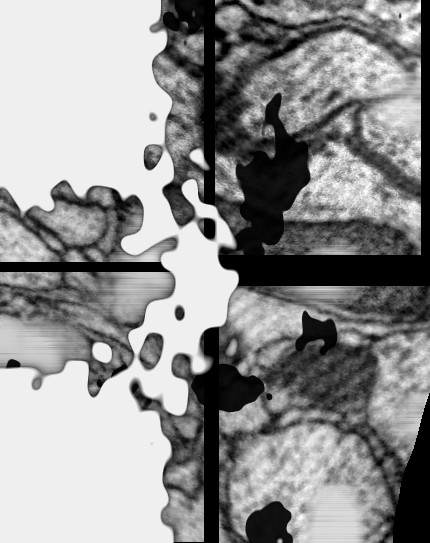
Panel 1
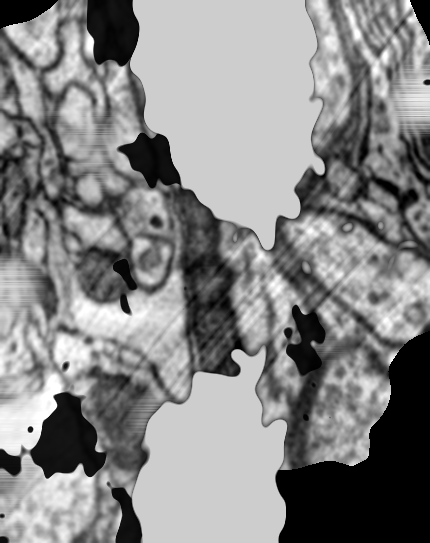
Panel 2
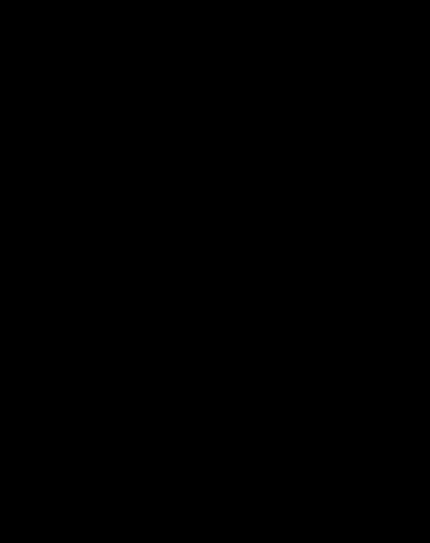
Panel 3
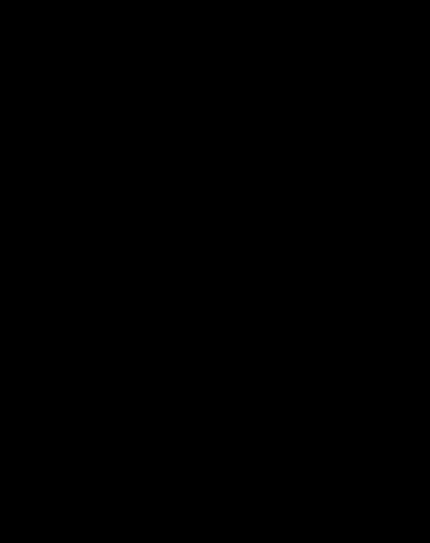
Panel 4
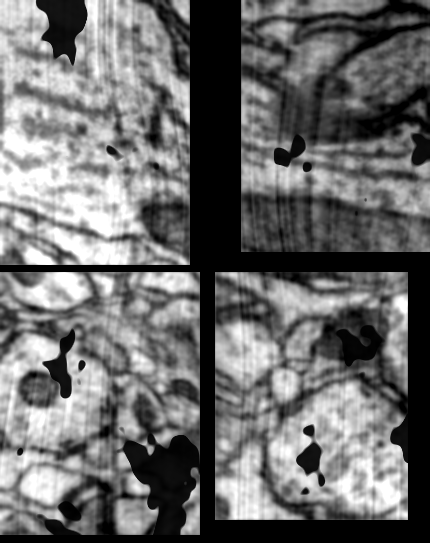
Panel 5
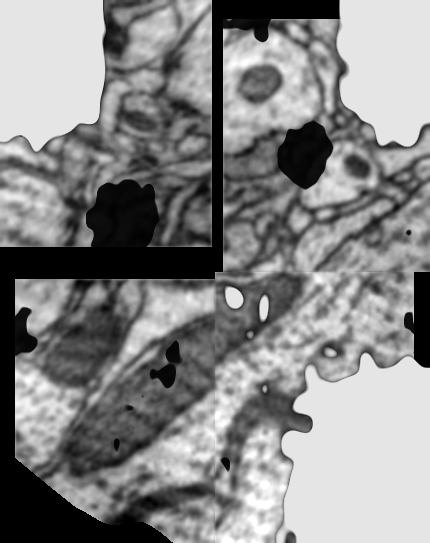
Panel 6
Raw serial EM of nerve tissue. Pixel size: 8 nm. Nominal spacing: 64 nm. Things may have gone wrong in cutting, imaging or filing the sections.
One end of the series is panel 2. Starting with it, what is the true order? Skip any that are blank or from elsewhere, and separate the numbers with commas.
2, 1, 6, 5

